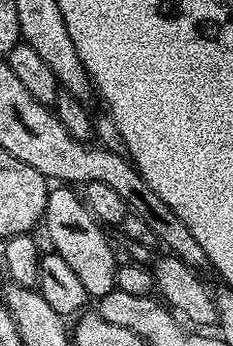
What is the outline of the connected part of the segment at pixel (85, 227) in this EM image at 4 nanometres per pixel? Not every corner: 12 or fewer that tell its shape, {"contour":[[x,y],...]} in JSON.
{"contour":[[69,186],[50,187],[43,229],[91,298],[116,289],[106,229]]}

